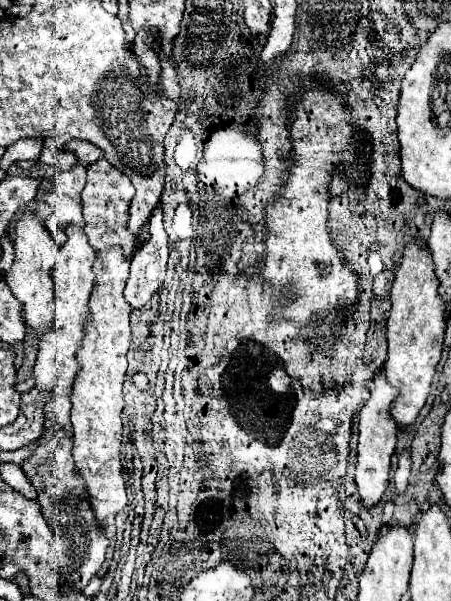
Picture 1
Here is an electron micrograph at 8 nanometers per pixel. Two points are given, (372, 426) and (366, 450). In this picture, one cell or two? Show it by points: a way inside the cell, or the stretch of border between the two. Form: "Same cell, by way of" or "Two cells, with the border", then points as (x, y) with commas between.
Same cell, by way of (367, 438)

